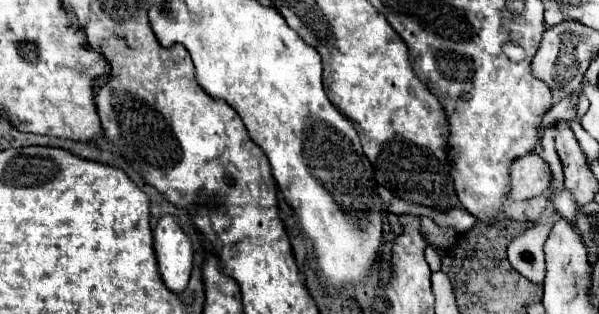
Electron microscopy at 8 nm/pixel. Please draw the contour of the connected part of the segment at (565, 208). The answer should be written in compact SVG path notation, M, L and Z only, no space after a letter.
M562 188L562 190L554 196L554 206L556 206L556 212L558 212L562 218L570 220L572 224L576 222L576 214L580 212L580 208L574 204L574 198L568 194L566 188Z

